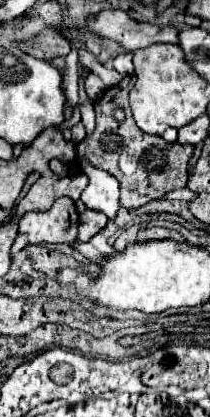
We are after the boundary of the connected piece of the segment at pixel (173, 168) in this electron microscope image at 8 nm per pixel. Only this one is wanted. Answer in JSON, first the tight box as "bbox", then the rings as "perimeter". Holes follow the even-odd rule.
{"bbox":[73,75,193,207],"perimeter":[[[127,75],[123,77],[123,81],[117,85],[117,87],[111,87],[111,89],[105,89],[103,95],[95,101],[95,115],[97,115],[97,125],[95,125],[95,131],[91,135],[87,135],[81,143],[75,145],[75,161],[73,165],[79,169],[83,161],[89,161],[93,167],[99,167],[107,173],[111,173],[113,177],[117,177],[119,185],[121,185],[121,203],[123,207],[141,207],[145,203],[149,203],[151,199],[157,199],[161,195],[165,195],[167,191],[171,189],[181,189],[187,185],[187,163],[193,155],[193,147],[185,145],[181,147],[179,143],[167,143],[163,141],[161,137],[157,135],[145,135],[143,131],[139,131],[139,127],[133,123],[133,117],[131,117],[131,111],[129,111],[129,91],[133,89],[133,83],[135,83],[135,75]],[[121,107],[127,115],[127,119],[123,121],[111,121],[111,111]]]}

